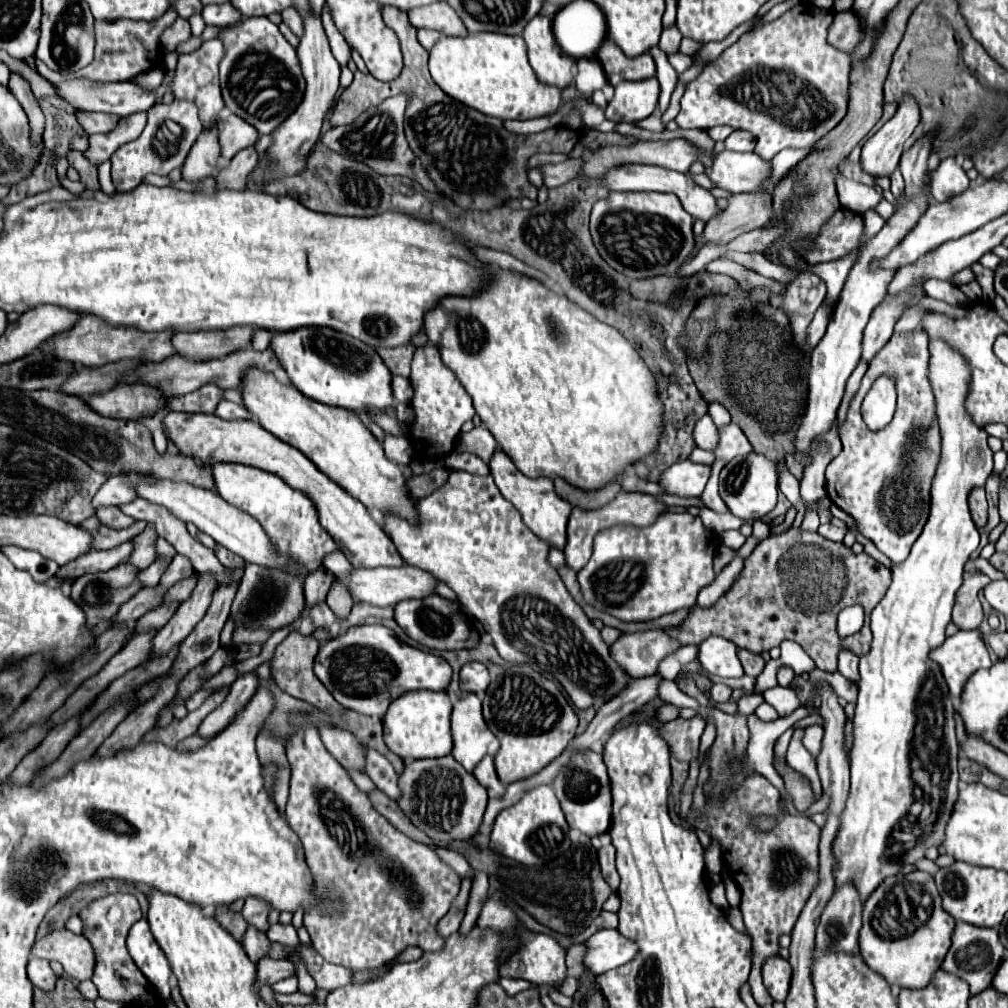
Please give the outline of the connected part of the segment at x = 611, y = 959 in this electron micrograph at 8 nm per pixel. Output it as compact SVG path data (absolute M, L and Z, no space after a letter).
M602 929L586 941L586 953L582 965L592 975L602 975L628 963L636 955L638 947L634 941L620 935L618 929Z

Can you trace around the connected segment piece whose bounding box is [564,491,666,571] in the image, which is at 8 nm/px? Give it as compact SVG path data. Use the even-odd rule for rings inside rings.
M620 491L614 501L610 501L608 505L600 507L600 509L594 509L594 511L582 511L582 509L572 509L572 515L570 515L570 521L568 521L568 545L564 549L564 555L566 555L566 563L570 569L574 571L580 571L590 555L592 555L592 541L596 537L598 531L604 531L608 527L614 527L614 525L634 525L634 527L646 527L646 525L652 525L662 513L666 513L666 507L656 501L654 495L648 495L648 493L628 493L628 491Z

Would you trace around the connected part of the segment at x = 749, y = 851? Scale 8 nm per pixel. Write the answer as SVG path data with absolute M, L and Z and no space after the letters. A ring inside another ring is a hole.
M662 681L660 699L666 703L674 703L678 707L692 707L702 717L712 715L718 735L712 747L708 749L708 767L710 767L710 783L712 789L706 793L704 811L688 811L688 821L708 833L712 839L720 843L724 869L730 871L740 891L740 911L744 917L744 925L748 935L752 937L752 967L748 978L754 1001L764 1007L772 1003L772 997L764 989L762 981L762 963L778 955L778 937L786 935L794 929L794 923L806 905L806 897L810 897L814 885L818 885L818 843L820 843L820 827L804 817L790 815L780 809L780 793L778 789L762 777L758 771L746 771L744 781L732 785L732 777L740 773L748 761L748 725L746 717L754 713L754 709L764 701L762 695L744 695L738 701L738 715L726 715L718 709L704 709L696 703L696 699L684 695L674 681ZM756 817L774 817L776 827L770 831L762 831L754 825Z

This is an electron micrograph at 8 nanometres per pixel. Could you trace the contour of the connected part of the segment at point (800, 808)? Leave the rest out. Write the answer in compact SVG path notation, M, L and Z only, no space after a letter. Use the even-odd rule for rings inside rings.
M774 757L774 767L776 767L778 775L784 779L786 789L792 795L796 811L806 813L808 807L816 801L816 795L814 795L814 791L810 787L810 781L804 775L800 775L798 771L794 771L792 767L788 767L786 761L778 761L776 757Z

